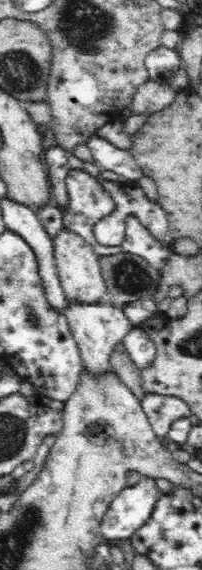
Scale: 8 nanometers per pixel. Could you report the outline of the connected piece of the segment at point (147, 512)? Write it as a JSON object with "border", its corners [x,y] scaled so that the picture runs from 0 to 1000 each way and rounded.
{"border":[[[748,837],[609,860],[490,912],[490,937],[510,947],[649,946],[748,905],[748,891],[792,867]]]}

